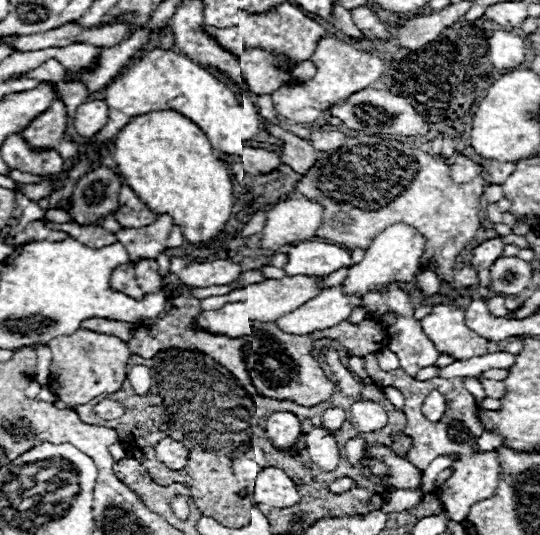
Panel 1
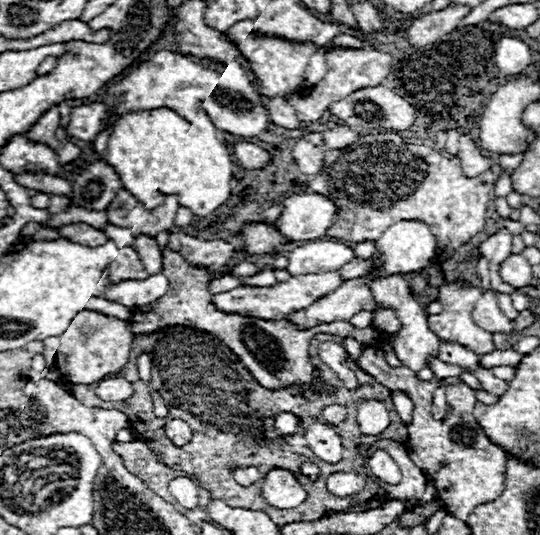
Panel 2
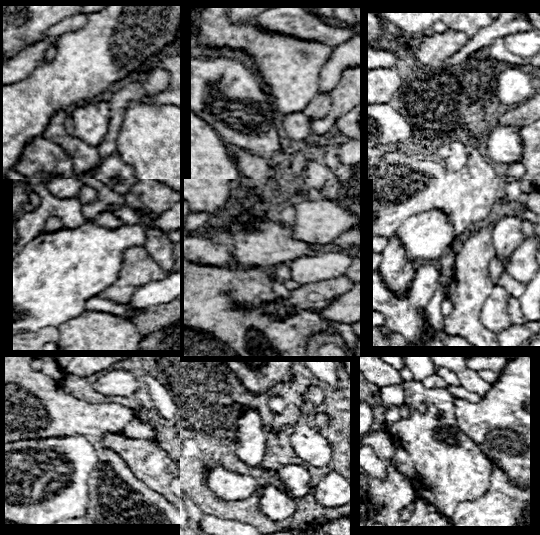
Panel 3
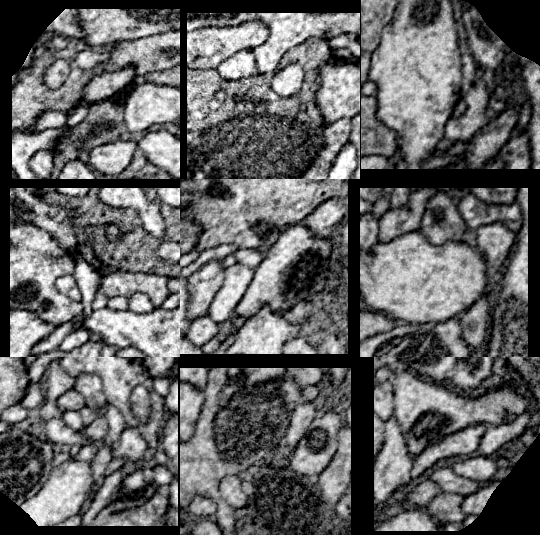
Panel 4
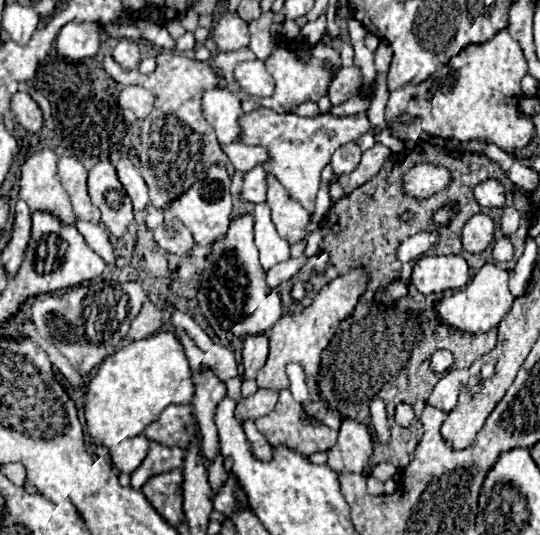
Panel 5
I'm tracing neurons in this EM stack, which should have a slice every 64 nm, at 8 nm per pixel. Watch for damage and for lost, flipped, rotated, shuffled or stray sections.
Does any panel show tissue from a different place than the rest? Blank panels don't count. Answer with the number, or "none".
none

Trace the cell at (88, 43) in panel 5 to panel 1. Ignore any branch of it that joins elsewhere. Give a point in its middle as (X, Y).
(507, 51)

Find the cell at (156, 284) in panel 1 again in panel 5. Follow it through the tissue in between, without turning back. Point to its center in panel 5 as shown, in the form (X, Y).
(249, 409)

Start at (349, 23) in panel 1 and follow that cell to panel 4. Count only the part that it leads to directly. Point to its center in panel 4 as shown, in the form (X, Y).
(450, 482)

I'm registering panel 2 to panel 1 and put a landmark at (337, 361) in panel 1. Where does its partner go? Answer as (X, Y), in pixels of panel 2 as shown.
(342, 360)

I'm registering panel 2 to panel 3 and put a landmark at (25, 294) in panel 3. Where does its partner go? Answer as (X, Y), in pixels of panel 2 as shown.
(9, 306)

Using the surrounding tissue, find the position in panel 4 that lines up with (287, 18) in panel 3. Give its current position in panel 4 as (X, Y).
(467, 434)

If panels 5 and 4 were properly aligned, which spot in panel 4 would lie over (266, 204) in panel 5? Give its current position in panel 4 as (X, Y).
(209, 314)

